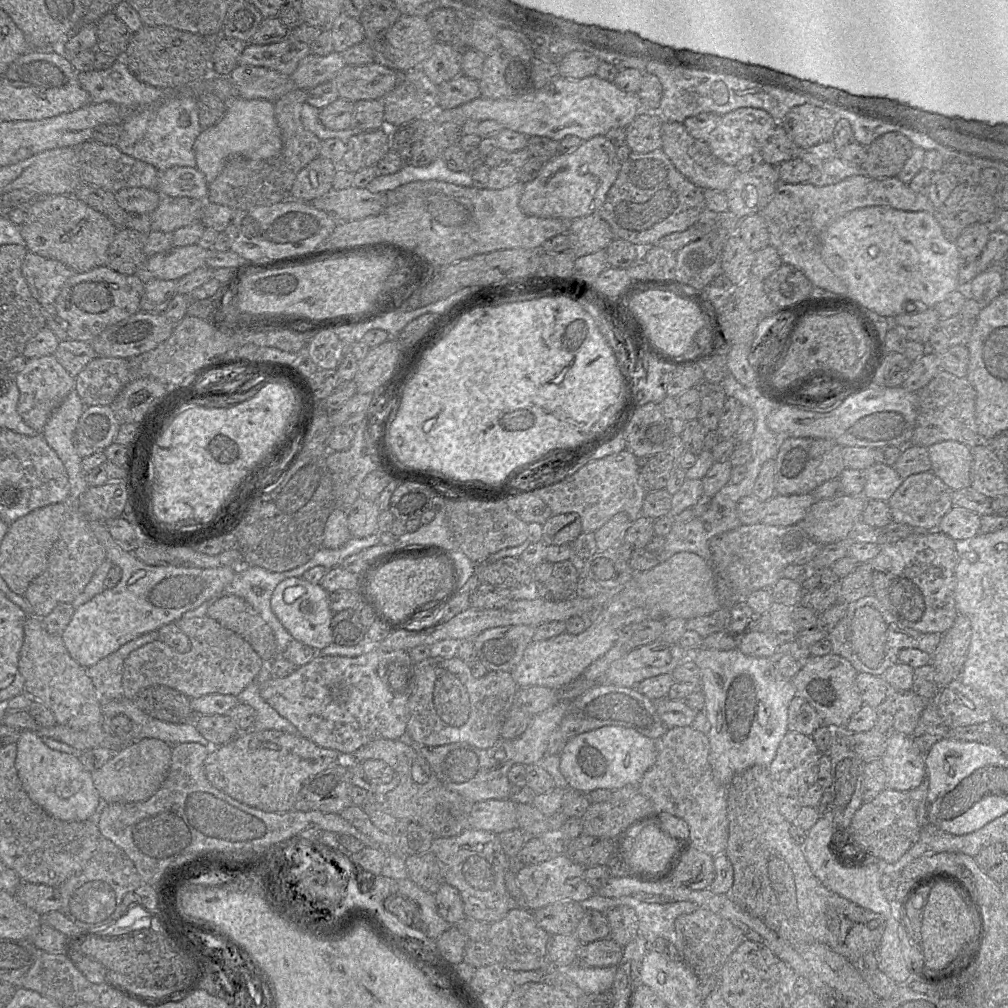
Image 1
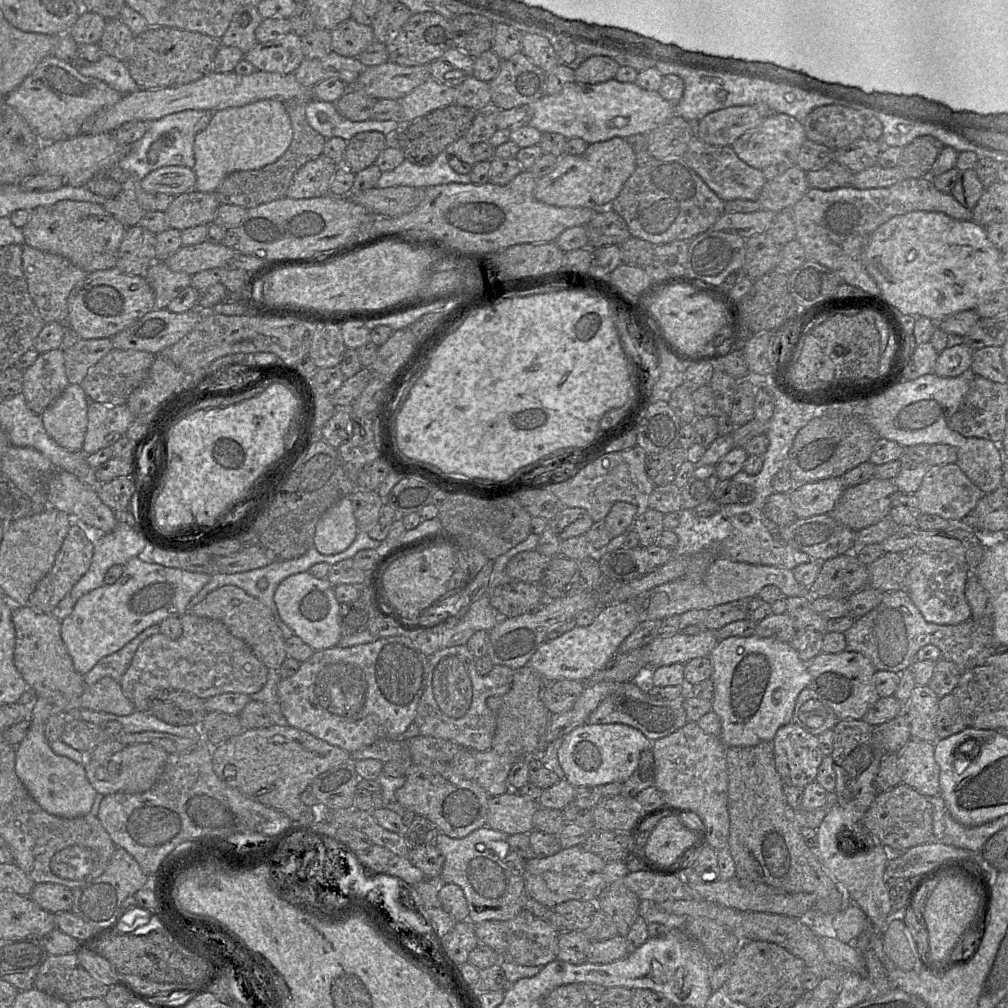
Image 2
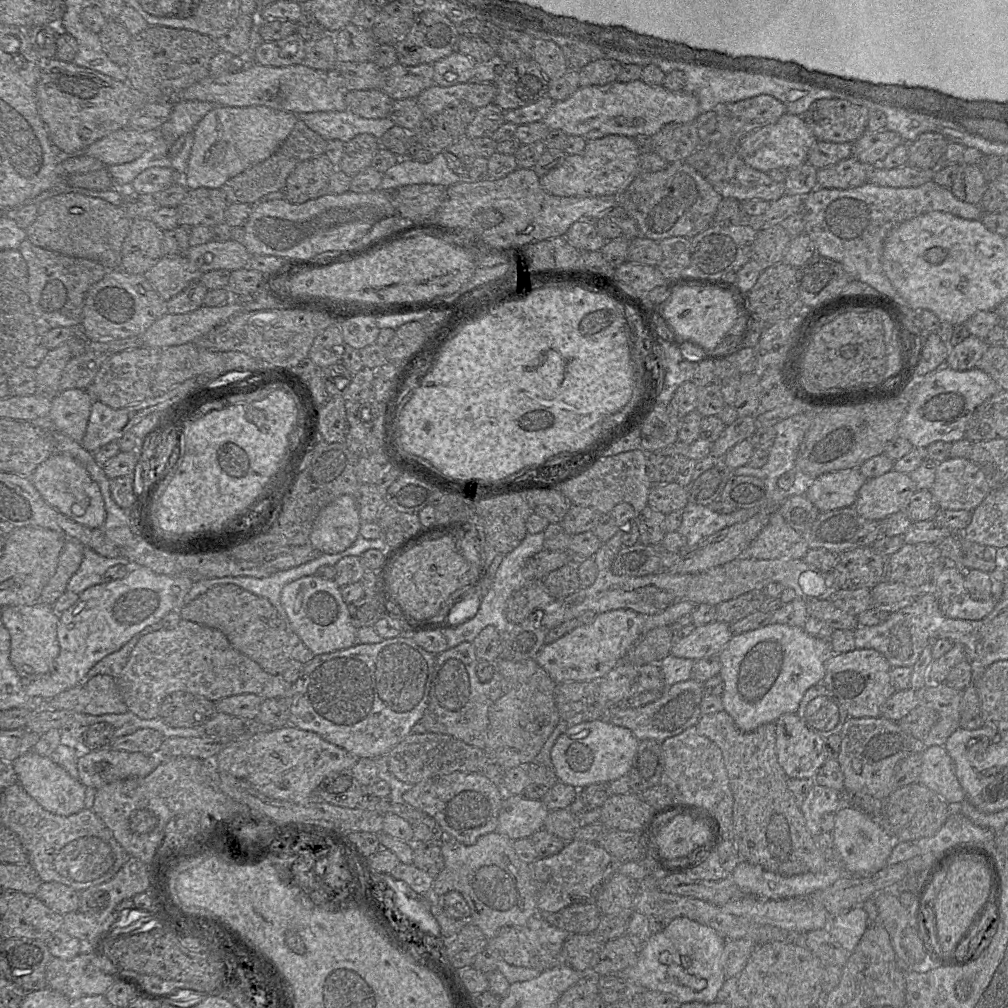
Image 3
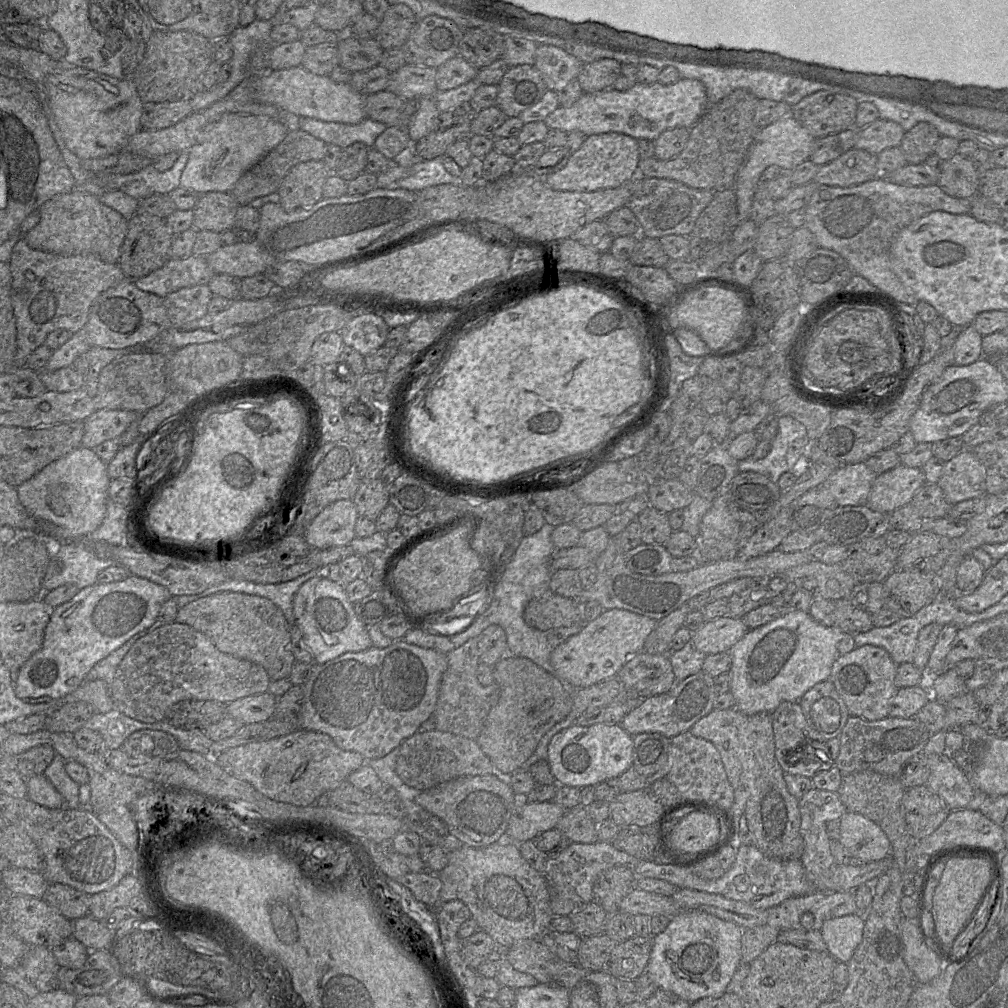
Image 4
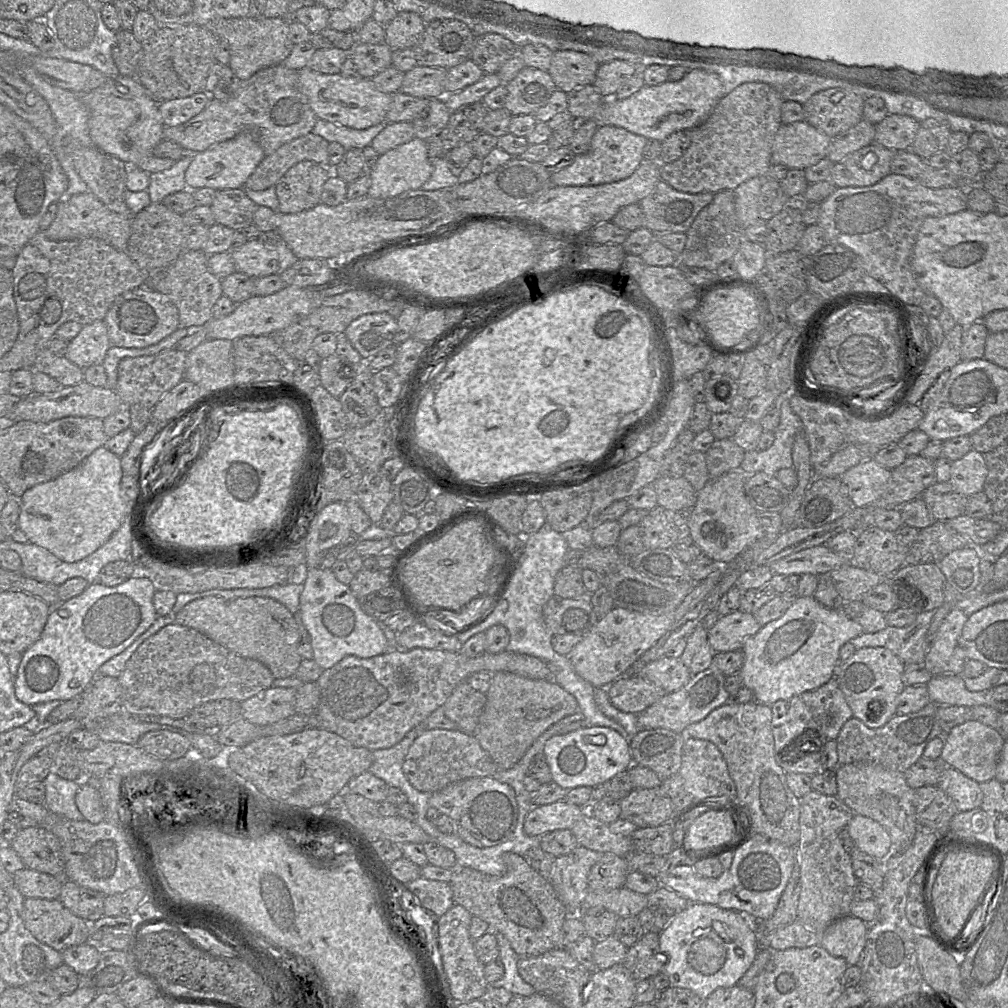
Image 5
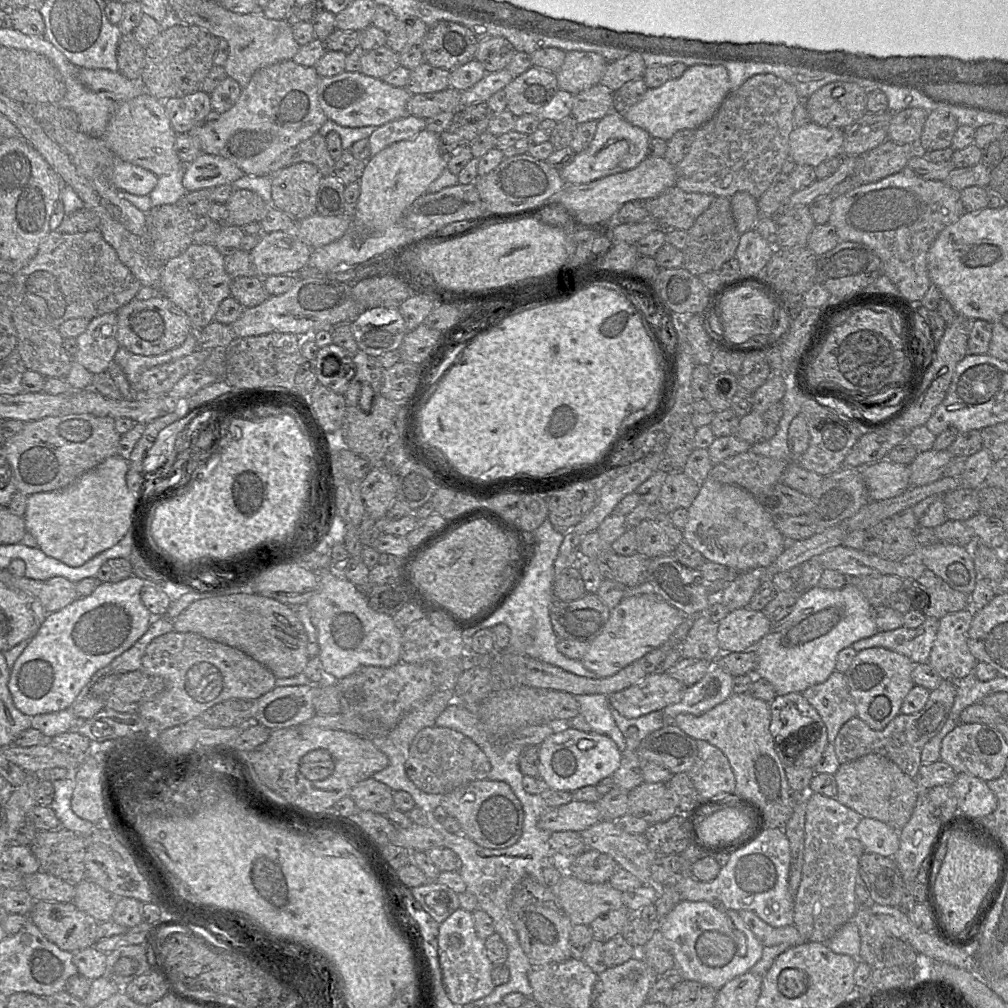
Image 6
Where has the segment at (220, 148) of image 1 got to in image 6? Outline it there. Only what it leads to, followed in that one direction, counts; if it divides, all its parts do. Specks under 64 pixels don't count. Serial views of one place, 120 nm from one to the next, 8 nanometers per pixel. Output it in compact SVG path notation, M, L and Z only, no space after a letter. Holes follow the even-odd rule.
M201 153L193 162L185 165L182 185L187 192L213 189L220 185L233 185L244 173L232 161L221 156Z

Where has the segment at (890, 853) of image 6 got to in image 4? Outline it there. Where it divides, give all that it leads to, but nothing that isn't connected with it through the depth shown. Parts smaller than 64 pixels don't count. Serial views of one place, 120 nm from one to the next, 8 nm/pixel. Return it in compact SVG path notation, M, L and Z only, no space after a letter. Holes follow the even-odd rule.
M846 811L839 821L839 841L855 858L868 863L890 855L888 837L872 820L859 813Z

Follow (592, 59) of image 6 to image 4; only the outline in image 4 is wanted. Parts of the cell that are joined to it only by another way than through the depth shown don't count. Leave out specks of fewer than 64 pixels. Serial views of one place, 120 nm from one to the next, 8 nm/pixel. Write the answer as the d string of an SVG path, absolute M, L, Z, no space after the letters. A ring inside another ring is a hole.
M538 45L534 66L539 70L549 90L559 91L577 79L583 65L574 56L551 45Z

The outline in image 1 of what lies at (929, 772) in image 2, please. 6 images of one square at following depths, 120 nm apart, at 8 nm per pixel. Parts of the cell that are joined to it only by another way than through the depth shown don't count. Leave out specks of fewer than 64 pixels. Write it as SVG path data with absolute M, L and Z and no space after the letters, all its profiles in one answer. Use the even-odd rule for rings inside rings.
M892 731L881 759L888 788L914 790L929 777L927 753L915 746L912 735Z

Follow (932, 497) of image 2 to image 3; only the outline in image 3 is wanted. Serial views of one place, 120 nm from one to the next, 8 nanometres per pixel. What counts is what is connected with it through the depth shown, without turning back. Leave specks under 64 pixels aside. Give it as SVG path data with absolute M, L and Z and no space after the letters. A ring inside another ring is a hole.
M965 458L939 462L930 488L941 510L973 511L990 492L983 470Z

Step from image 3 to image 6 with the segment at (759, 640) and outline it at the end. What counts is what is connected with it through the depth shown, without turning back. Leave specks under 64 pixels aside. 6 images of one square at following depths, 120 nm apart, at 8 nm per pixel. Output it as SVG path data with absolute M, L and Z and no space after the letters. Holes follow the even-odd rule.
M848 582L840 589L826 589L820 586L809 588L798 598L793 610L782 620L773 623L770 631L753 647L757 655L754 676L768 680L777 695L802 693L810 686L826 681L836 671L840 651L879 632L872 617L872 608L860 590Z

